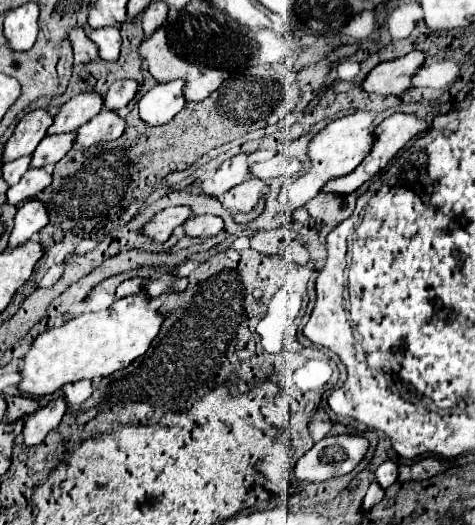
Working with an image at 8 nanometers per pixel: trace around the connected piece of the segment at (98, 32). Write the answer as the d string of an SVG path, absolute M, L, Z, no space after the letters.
M102 27L102 29L90 29L88 37L98 45L98 55L104 61L116 61L120 55L120 31L118 27Z

